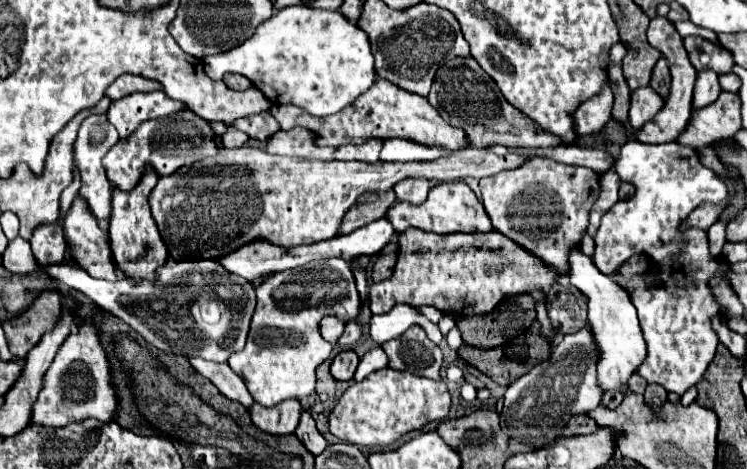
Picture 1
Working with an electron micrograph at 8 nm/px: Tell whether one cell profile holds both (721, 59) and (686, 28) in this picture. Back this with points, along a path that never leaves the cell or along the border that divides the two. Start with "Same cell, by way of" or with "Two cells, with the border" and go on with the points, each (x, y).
Two cells, with the border (684, 38), (688, 37), (689, 35), (701, 36), (707, 38), (709, 41), (712, 41), (713, 43), (718, 44)

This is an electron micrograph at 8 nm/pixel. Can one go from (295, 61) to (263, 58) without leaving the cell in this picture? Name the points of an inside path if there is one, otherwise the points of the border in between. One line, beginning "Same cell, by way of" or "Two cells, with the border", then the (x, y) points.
Same cell, by way of (279, 62)

